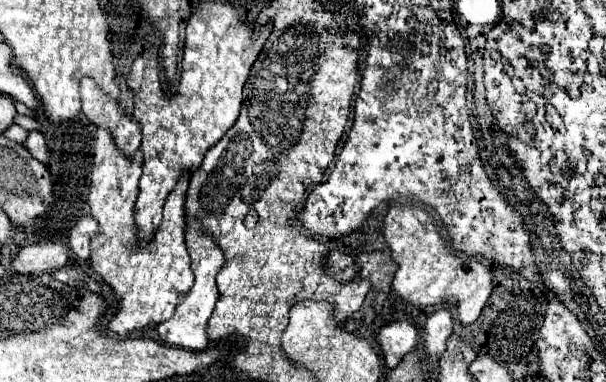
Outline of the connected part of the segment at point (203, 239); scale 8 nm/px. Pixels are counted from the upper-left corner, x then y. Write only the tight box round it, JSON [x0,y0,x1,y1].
[156,222,224,352]

